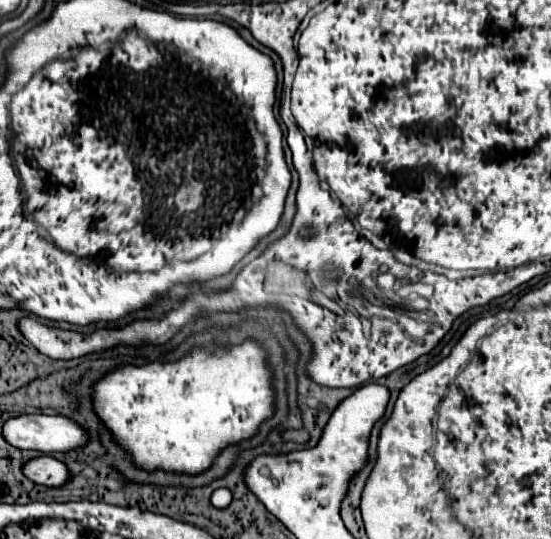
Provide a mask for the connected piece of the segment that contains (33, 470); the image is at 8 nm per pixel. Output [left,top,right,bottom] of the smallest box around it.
[24,456,70,486]

